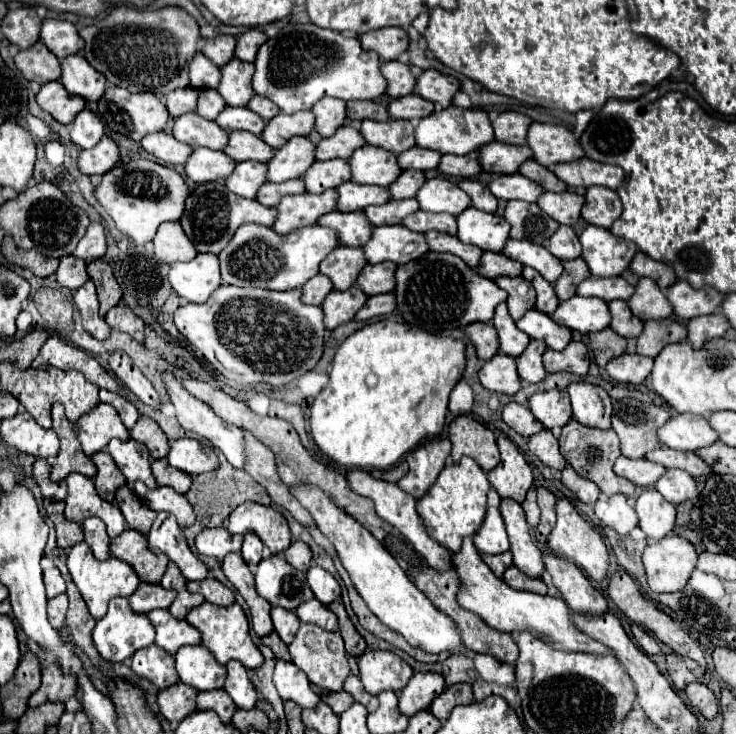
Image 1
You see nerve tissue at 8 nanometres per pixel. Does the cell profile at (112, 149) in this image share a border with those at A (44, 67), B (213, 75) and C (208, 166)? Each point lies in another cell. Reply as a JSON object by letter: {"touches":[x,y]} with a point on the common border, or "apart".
{"A":"apart","B":"apart","C":"apart"}

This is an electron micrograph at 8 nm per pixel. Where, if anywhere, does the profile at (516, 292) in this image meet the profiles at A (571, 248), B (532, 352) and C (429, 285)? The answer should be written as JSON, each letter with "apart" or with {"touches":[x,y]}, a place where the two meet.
{"A":"apart","B":"apart","C":{"touches":[502,288]}}

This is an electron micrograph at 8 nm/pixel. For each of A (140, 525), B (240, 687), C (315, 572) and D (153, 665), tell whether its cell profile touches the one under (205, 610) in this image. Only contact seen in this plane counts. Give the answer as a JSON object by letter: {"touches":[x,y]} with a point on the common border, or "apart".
{"A":"apart","B":{"touches":[239,662]},"C":"apart","D":"apart"}

